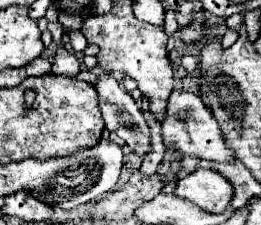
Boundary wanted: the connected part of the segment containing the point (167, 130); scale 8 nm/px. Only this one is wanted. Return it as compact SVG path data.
M175 89L169 95L167 113L165 113L165 119L161 121L161 137L163 137L165 147L173 147L183 157L193 155L193 157L215 161L215 163L235 163L237 161L235 151L227 145L225 135L221 135L221 127L217 119L213 117L213 113L209 111L209 107L201 101L199 95L193 95L189 91Z

